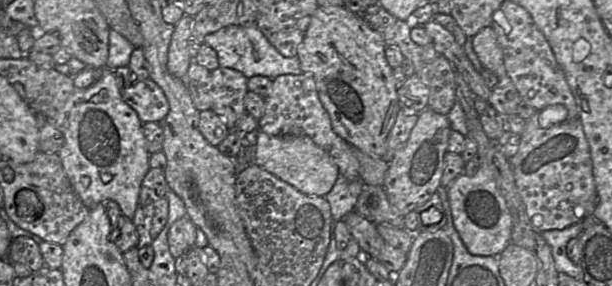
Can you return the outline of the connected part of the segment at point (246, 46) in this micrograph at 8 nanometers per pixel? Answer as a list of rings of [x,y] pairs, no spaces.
[[[256,23],[250,26],[229,25],[207,34],[204,43],[212,47],[218,56],[219,67],[232,68],[241,72],[248,79],[261,75],[274,79],[280,75],[302,73],[297,56],[283,56],[265,37]]]

